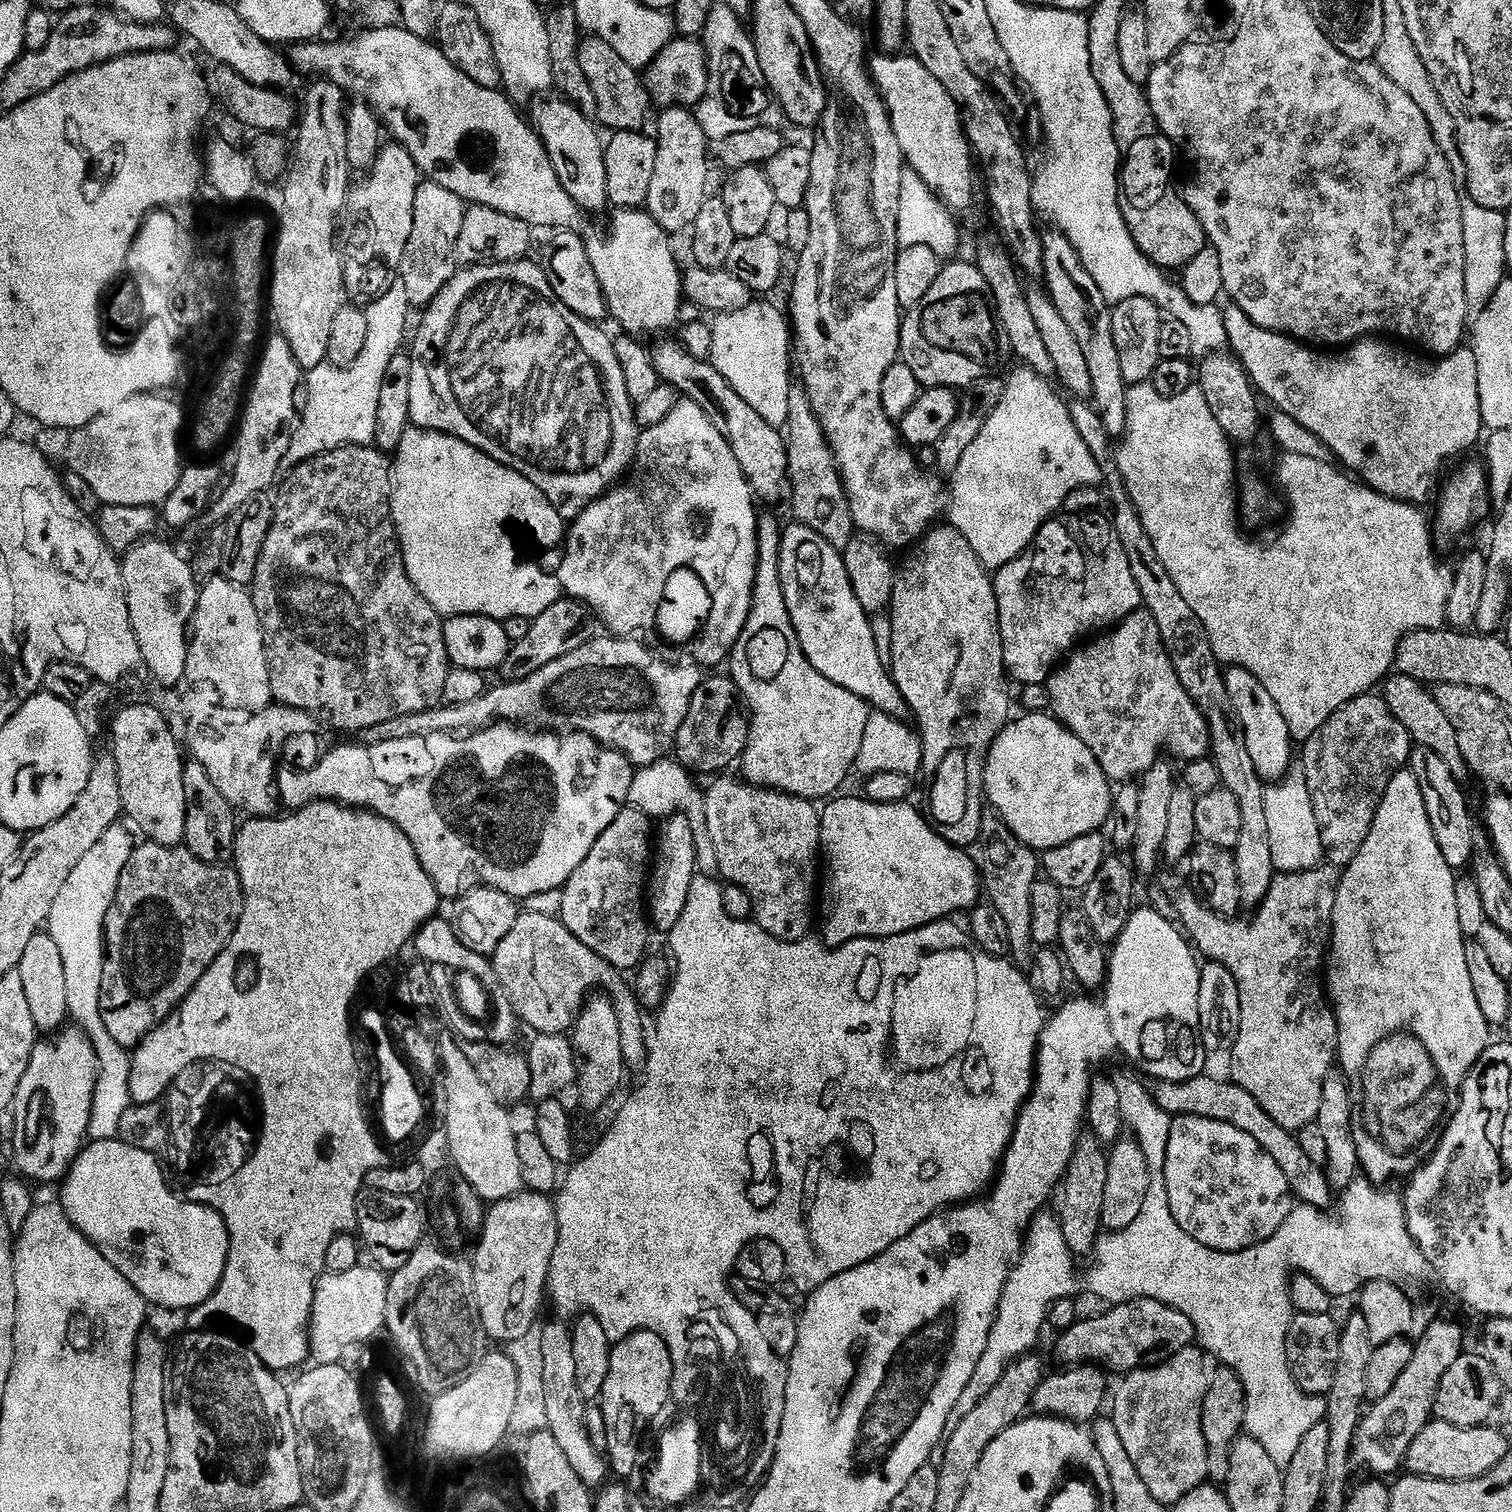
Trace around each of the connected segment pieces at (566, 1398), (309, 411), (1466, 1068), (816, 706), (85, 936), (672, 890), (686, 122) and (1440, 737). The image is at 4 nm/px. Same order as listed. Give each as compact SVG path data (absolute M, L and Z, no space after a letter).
M548 1324L544 1332L539 1333L542 1346L542 1387L546 1389L546 1430L558 1441L558 1447L562 1449L562 1454L566 1454L574 1474L582 1478L588 1489L596 1490L609 1479L610 1469L605 1453L595 1448L587 1430L584 1412L586 1401L578 1390L578 1378L574 1375L572 1334L569 1325L564 1324Z
M399 282L393 283L392 287L388 291L383 292L380 297L374 301L371 301L366 308L366 346L362 346L362 354L358 354L358 362L354 362L349 368L336 368L330 363L319 364L317 368L311 369L306 376L306 392L308 388L308 401L303 401L302 415L299 417L296 425L296 431L292 434L292 441L290 442L290 450L286 450L286 458L282 458L282 466L280 467L281 473L287 474L293 472L299 464L306 462L310 458L315 456L321 456L323 452L329 452L335 448L342 447L343 444L362 444L365 446L371 445L376 439L376 419L378 418L378 394L382 390L382 378L386 375L386 369L390 366L390 358L401 355L403 346L406 344L406 336L404 340L404 331L408 328L408 312L410 313L410 305L406 298L406 290Z
M1411 770L1396 772L1394 778L1390 778L1390 786L1386 786L1386 794L1374 814L1374 822L1370 826L1370 834L1366 834L1366 842L1362 842L1362 850L1358 850L1354 862L1343 869L1332 915L1332 942L1326 957L1326 988L1334 1001L1338 1022L1338 1064L1348 1077L1354 1097L1352 1129L1360 1167L1363 1175L1373 1184L1384 1186L1389 1183L1387 1180L1396 1180L1399 1176L1411 1177L1431 1156L1444 1137L1452 1115L1456 1113L1460 1092L1470 1070L1490 1043L1490 1026L1486 1018L1482 1018L1482 1009L1478 1007L1474 985L1470 982L1470 969L1466 966L1466 938L1462 934L1462 926L1458 926L1458 902L1454 895L1457 879L1457 873L1448 865L1446 858L1442 858L1442 850L1438 850L1434 830L1430 830L1430 818L1426 814L1426 802L1422 798L1422 786L1418 786L1418 778Z
M761 515L756 521L756 530L758 554L752 609L730 657L732 681L738 686L750 713L748 745L742 757L742 776L749 784L757 784L760 788L774 788L777 792L785 792L813 802L821 802L820 800L824 799L827 801L841 791L839 788L843 786L844 779L850 774L853 775L858 750L862 747L862 734L866 734L870 709L865 700L850 694L850 690L842 690L842 686L830 682L830 678L818 674L818 670L810 666L790 622L786 598L780 585L782 524L772 516Z
M117 822L110 830L106 830L106 834L102 834L102 839L98 841L98 846L93 846L82 857L82 862L74 866L74 874L66 878L66 886L62 886L46 925L48 935L54 938L54 943L62 954L62 966L66 970L69 1017L90 1038L100 1067L98 1082L94 1086L92 1116L87 1134L89 1141L117 1139L122 1126L122 1114L126 1114L126 1110L133 1104L130 1094L132 1057L129 1049L118 1046L118 1042L114 1042L114 1038L106 1034L100 1009L104 923L114 902L114 894L118 890L118 878L122 878L122 870L126 870L126 862L130 862L133 847L134 839L132 840L131 834L123 828L123 823Z
M683 815L670 816L663 821L664 829L659 829L658 839L654 844L654 859L650 864L650 875L646 881L646 915L651 927L656 928L661 934L667 934L678 926L678 918L686 910L686 897L690 895L690 882L698 874L696 871L694 831L690 828L690 822Z
M679 106L663 109L656 120L656 161L654 162L654 178L650 178L650 194L646 210L662 226L662 230L669 234L675 232L687 233L692 227L694 218L698 218L698 210L702 210L708 192L708 156L710 160L710 141L700 129L699 122L689 109Z
M1392 674L1383 681L1382 695L1386 706L1390 706L1390 714L1394 714L1394 718L1398 718L1402 726L1406 726L1406 730L1419 747L1434 750L1434 754L1438 754L1438 758L1442 758L1442 762L1450 766L1450 774L1454 774L1459 784L1468 786L1468 783L1473 783L1474 777L1468 768L1466 758L1462 750L1458 750L1458 734L1454 726L1450 726L1450 718L1446 718L1446 710L1438 706L1429 685L1420 684L1409 676Z

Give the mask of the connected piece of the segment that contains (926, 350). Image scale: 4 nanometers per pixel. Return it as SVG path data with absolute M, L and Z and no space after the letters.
M972 262L945 263L938 274L938 282L930 286L926 298L922 298L918 306L907 309L900 326L900 360L910 366L910 370L914 370L914 378L918 378L924 388L967 390L979 379L997 371L995 368L1004 360L1005 344L1000 322L996 319L996 307L990 286L986 278L982 278L980 269Z

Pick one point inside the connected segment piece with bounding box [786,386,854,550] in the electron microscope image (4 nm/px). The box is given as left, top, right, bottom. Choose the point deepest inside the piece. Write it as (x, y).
(818, 500)

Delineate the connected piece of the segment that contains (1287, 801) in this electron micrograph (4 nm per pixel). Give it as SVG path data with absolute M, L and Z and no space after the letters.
M1289 771L1283 780L1269 783L1264 793L1270 850L1274 853L1277 873L1305 872L1311 868L1319 868L1324 860L1324 847L1318 830L1318 818L1314 818L1314 802L1310 798L1303 771Z

